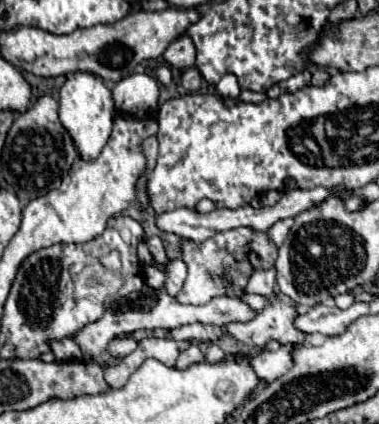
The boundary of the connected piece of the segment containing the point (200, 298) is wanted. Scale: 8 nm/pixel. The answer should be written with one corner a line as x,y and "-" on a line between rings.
246,227
218,233
218,235
214,235
214,239
208,239
206,243
200,243
200,245
194,241
184,241
182,259
188,265
188,277
184,281
182,291
176,295
176,299
180,303
204,305
212,297
218,297
218,295
242,297
248,277
256,269
270,267
276,259
276,253
278,253
278,249
268,241
266,233
250,231

